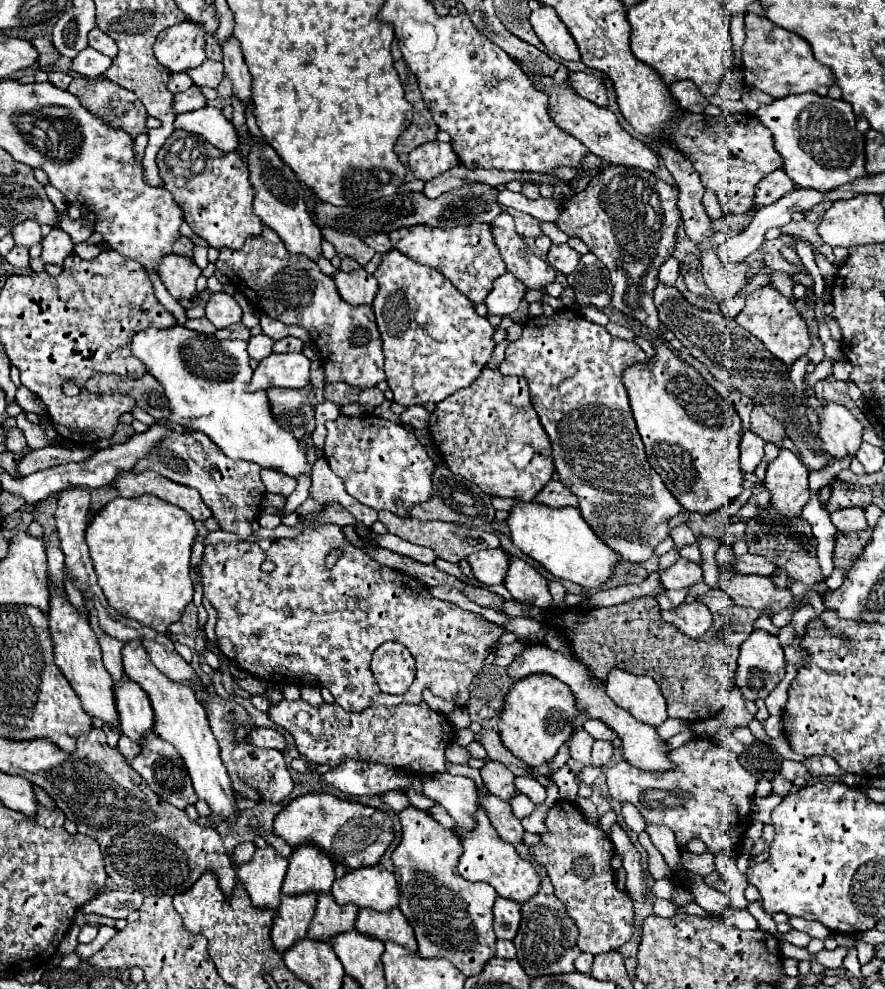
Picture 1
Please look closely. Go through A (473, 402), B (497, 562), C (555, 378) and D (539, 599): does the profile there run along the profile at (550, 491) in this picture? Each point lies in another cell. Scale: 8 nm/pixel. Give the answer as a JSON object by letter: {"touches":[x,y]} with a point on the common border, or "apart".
{"A":{"touches":[541,490]},"B":"apart","C":{"touches":[570,490]},"D":"apart"}

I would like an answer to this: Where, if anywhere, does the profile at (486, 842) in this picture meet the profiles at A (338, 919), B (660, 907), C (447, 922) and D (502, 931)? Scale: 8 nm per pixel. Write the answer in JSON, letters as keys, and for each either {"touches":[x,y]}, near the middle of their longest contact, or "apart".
{"A":"apart","B":"apart","C":{"touches":[468,879]},"D":{"touches":[509,899]}}

